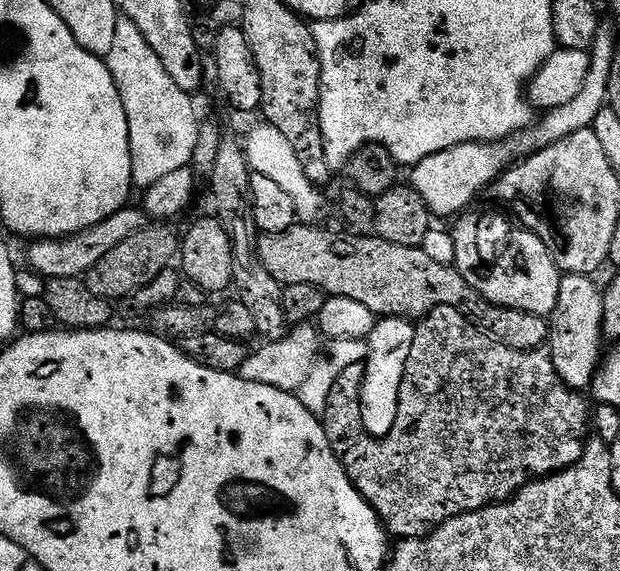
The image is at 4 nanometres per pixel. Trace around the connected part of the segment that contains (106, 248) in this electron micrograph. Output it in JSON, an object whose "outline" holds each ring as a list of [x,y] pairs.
{"outline":[[[125,207],[119,209],[110,219],[102,219],[94,227],[90,227],[81,233],[74,233],[71,237],[62,237],[59,239],[36,239],[31,242],[28,249],[28,261],[31,272],[39,275],[41,278],[50,277],[79,277],[83,278],[94,267],[94,263],[100,262],[104,256],[110,255],[118,243],[130,239],[138,231],[146,228],[146,217],[139,208]]]}

